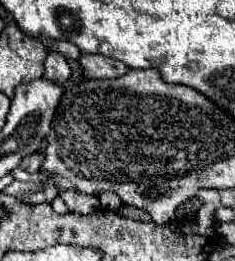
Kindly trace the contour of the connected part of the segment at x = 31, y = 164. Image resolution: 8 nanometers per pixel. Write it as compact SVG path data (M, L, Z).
M37 151L37 153L33 153L33 155L27 155L27 157L21 161L21 169L35 173L35 171L41 169L43 159L45 159L45 153L41 153L41 151Z

